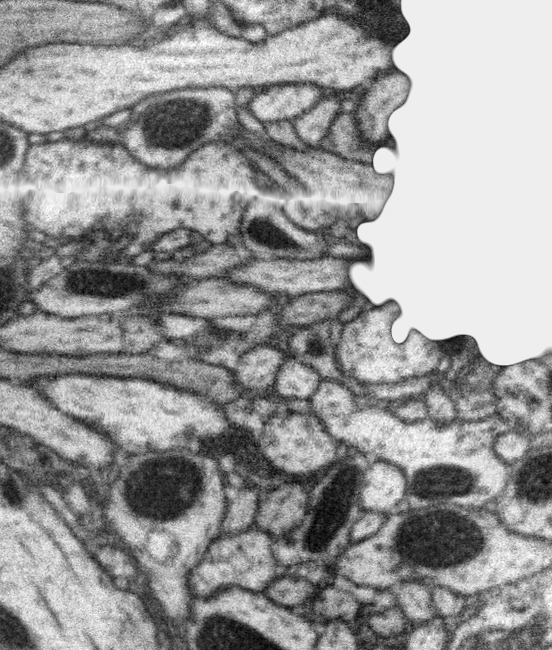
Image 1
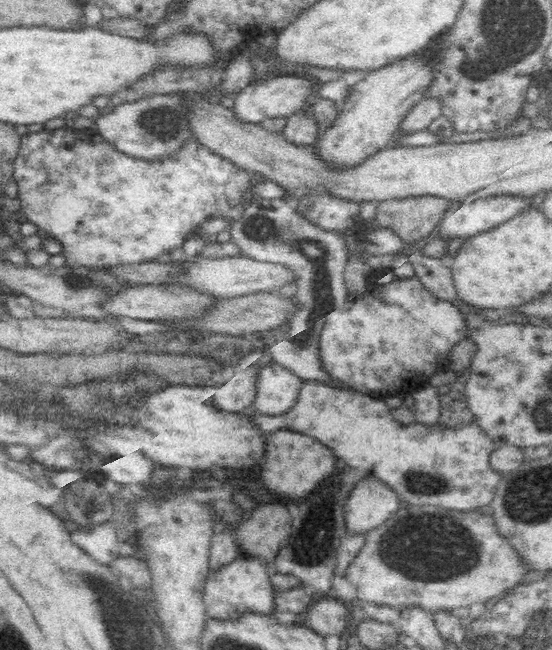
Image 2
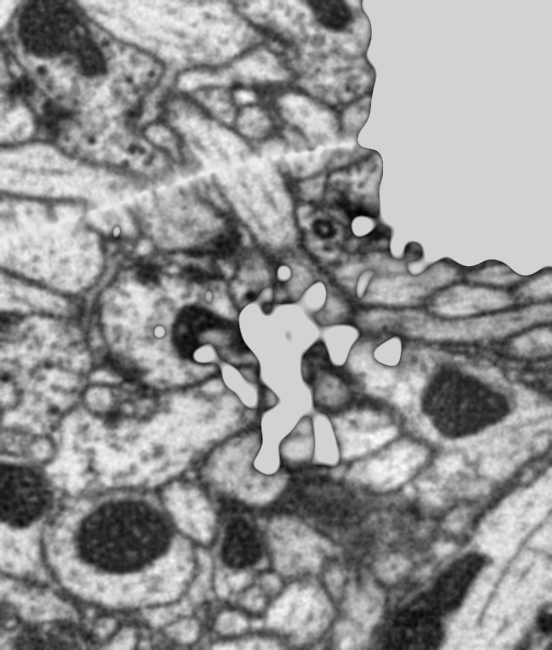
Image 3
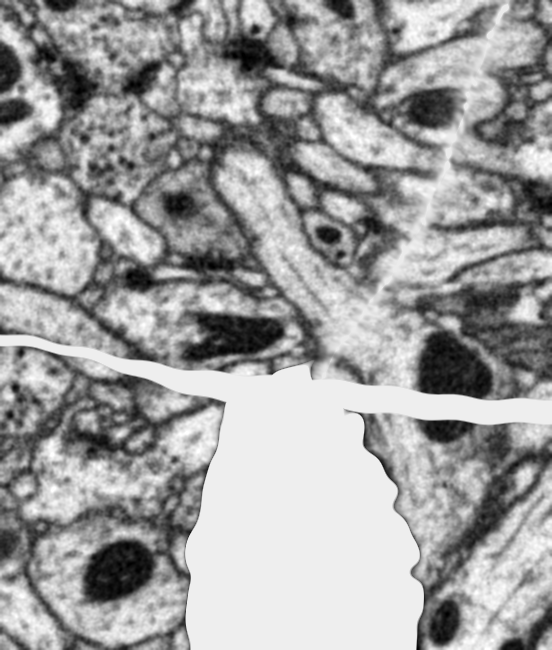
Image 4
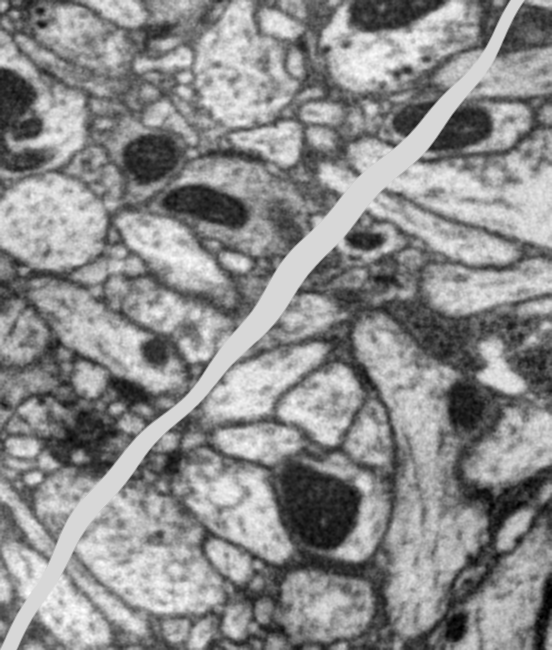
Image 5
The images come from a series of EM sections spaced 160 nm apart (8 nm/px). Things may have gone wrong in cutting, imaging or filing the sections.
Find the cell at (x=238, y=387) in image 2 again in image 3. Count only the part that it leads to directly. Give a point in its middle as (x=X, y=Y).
(x=330, y=391)

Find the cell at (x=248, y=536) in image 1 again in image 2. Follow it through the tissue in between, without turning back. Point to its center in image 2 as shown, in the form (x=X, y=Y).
(x=245, y=587)

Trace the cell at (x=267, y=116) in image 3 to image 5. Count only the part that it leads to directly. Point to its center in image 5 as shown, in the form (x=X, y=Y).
(x=331, y=113)

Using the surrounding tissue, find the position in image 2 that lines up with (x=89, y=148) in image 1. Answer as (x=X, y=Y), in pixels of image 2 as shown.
(x=88, y=141)

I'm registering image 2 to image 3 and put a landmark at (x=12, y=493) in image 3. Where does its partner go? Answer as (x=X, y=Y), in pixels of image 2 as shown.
(x=535, y=502)

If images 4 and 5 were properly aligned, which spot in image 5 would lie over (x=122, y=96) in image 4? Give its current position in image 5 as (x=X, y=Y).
(x=121, y=116)

